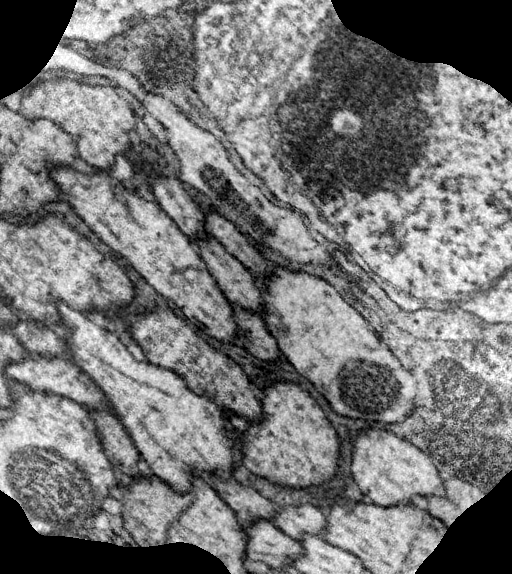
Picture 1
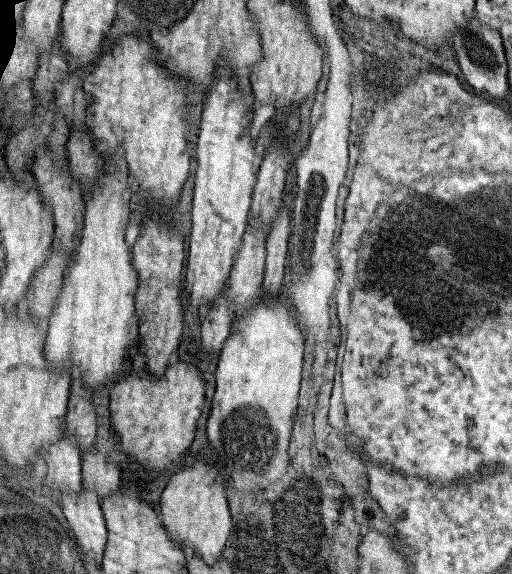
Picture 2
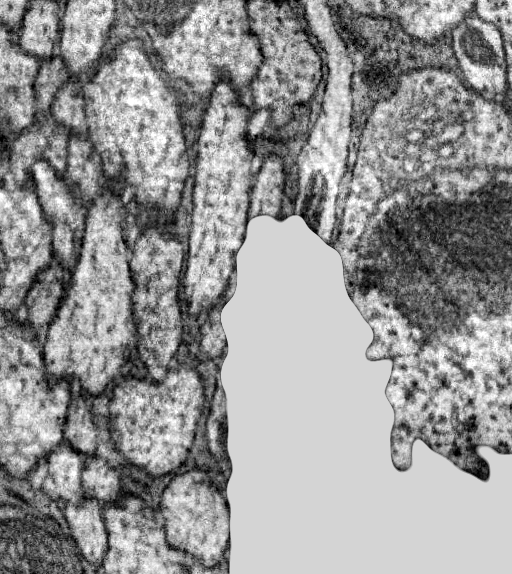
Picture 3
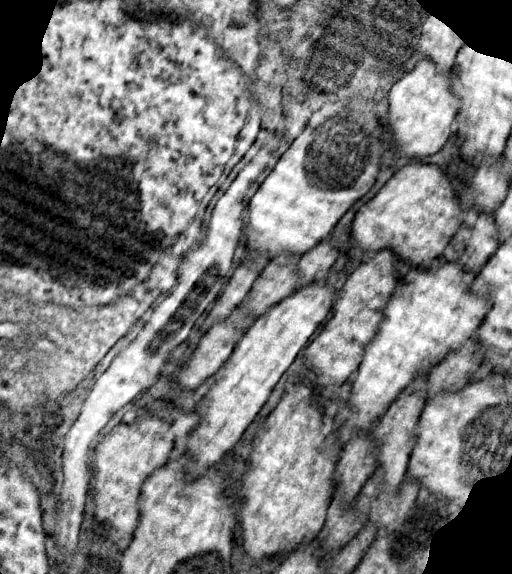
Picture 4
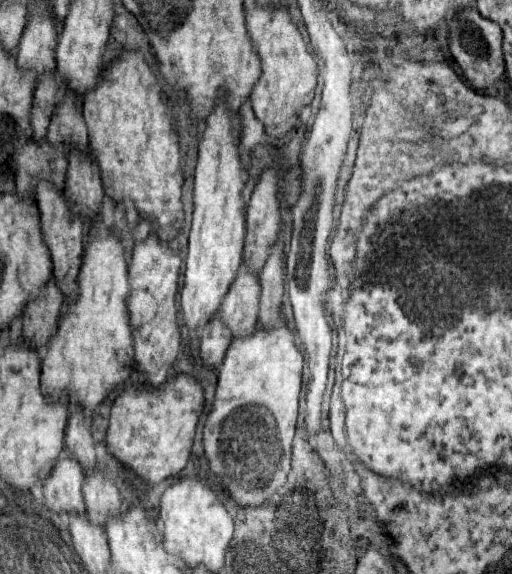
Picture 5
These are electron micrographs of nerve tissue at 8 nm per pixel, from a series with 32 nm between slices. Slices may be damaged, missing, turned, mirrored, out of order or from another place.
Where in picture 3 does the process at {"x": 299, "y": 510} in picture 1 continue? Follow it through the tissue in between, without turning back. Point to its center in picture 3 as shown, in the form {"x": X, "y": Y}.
{"x": 100, "y": 481}

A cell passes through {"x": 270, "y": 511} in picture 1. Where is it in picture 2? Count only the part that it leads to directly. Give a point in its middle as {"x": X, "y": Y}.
{"x": 80, "y": 423}

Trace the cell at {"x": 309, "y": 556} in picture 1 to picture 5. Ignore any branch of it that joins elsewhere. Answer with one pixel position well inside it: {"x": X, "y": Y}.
{"x": 91, "y": 545}

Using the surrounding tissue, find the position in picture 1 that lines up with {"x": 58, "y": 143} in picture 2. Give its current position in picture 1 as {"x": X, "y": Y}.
{"x": 20, "y": 353}

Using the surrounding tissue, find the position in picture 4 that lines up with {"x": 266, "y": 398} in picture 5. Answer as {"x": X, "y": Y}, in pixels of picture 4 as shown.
{"x": 301, "y": 185}

